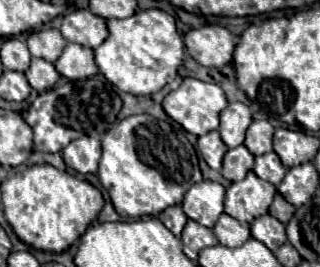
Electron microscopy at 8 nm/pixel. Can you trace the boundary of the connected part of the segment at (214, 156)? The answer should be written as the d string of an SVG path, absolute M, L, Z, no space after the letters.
M213 130L213 132L209 132L209 134L205 134L205 136L199 138L199 152L201 152L203 160L205 160L213 170L221 170L221 160L223 160L223 156L225 156L225 152L227 152L227 146L225 146L225 142L221 140L219 132Z

